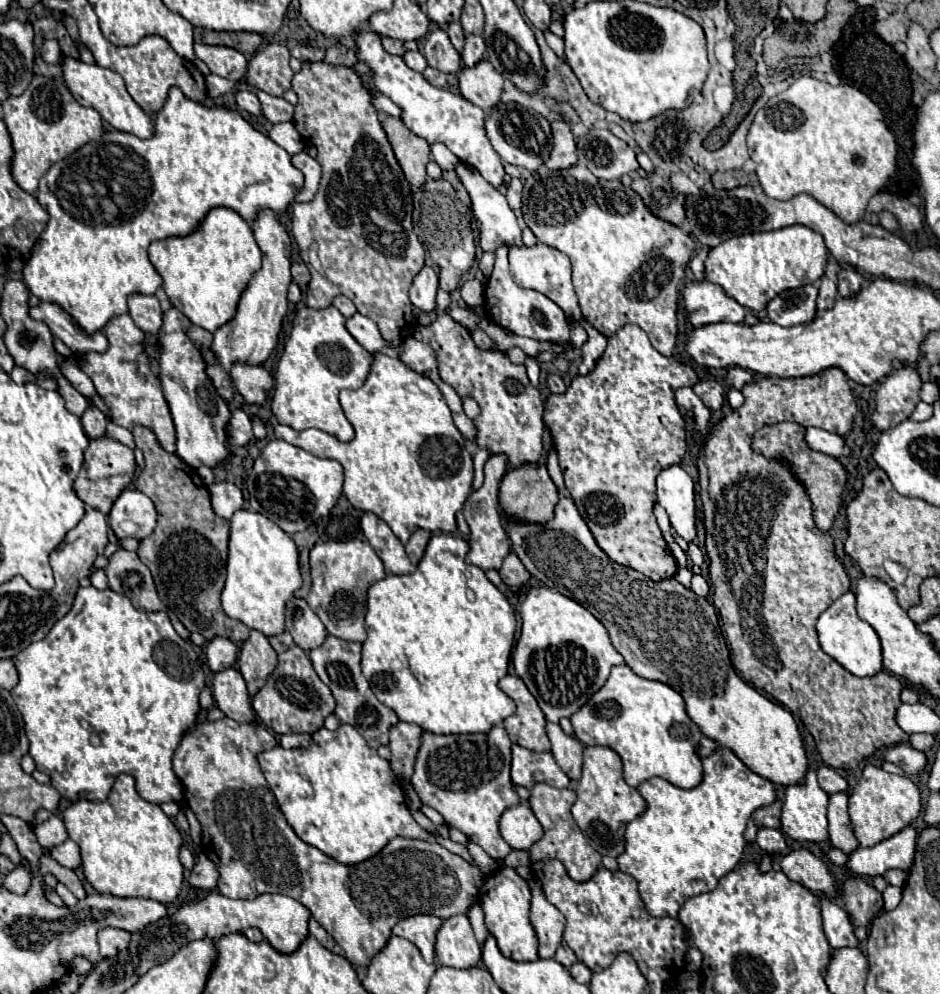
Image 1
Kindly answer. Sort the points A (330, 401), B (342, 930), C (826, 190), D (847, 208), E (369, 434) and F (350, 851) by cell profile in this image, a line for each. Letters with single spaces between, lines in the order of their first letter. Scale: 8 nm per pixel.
A
B
C D
E
F

